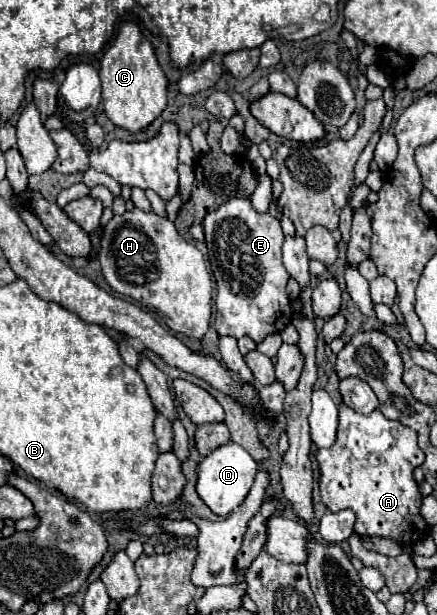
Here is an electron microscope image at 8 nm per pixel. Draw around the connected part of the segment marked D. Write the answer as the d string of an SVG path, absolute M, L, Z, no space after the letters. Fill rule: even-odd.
M227 443L217 447L213 453L209 453L199 465L197 465L197 485L195 491L203 499L203 503L215 513L215 515L229 515L235 507L243 503L247 497L253 479L257 475L257 463L255 459L237 443Z

